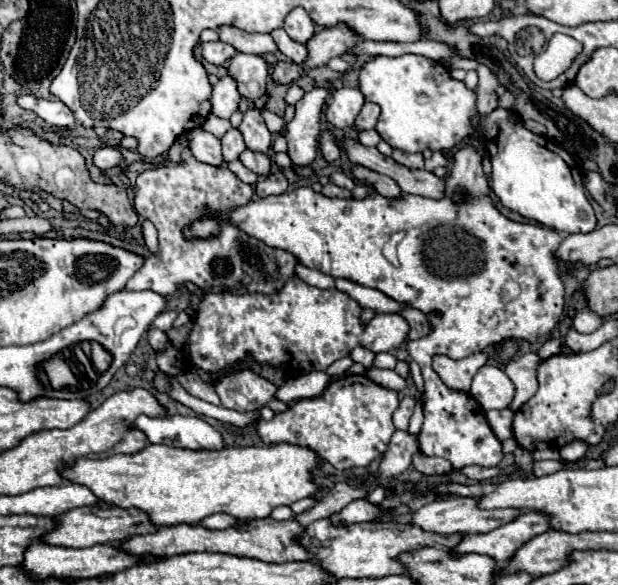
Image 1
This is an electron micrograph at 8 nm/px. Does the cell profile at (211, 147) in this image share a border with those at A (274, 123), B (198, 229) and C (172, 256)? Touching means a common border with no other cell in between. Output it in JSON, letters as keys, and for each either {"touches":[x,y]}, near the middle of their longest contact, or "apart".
{"A":"apart","B":"apart","C":{"touches":[202,161]}}

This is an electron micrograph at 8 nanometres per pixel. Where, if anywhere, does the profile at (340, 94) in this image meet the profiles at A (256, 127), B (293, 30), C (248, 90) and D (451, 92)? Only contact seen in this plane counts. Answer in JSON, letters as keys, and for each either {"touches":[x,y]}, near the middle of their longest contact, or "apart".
{"A":"apart","B":"apart","C":"apart","D":{"touches":[362,93]}}

